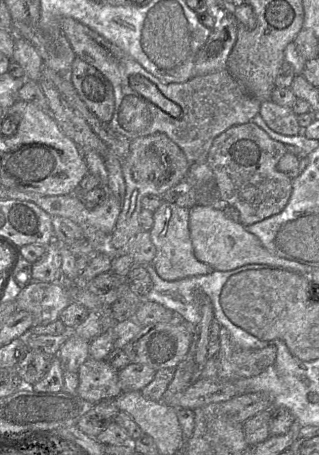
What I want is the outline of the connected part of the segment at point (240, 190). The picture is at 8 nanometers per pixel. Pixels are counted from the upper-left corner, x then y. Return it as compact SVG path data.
M252 121L219 135L210 148L207 163L219 188L221 208L222 204L235 207L244 227L280 213L292 193L292 179L278 169L278 162L286 153L285 144L272 139Z

